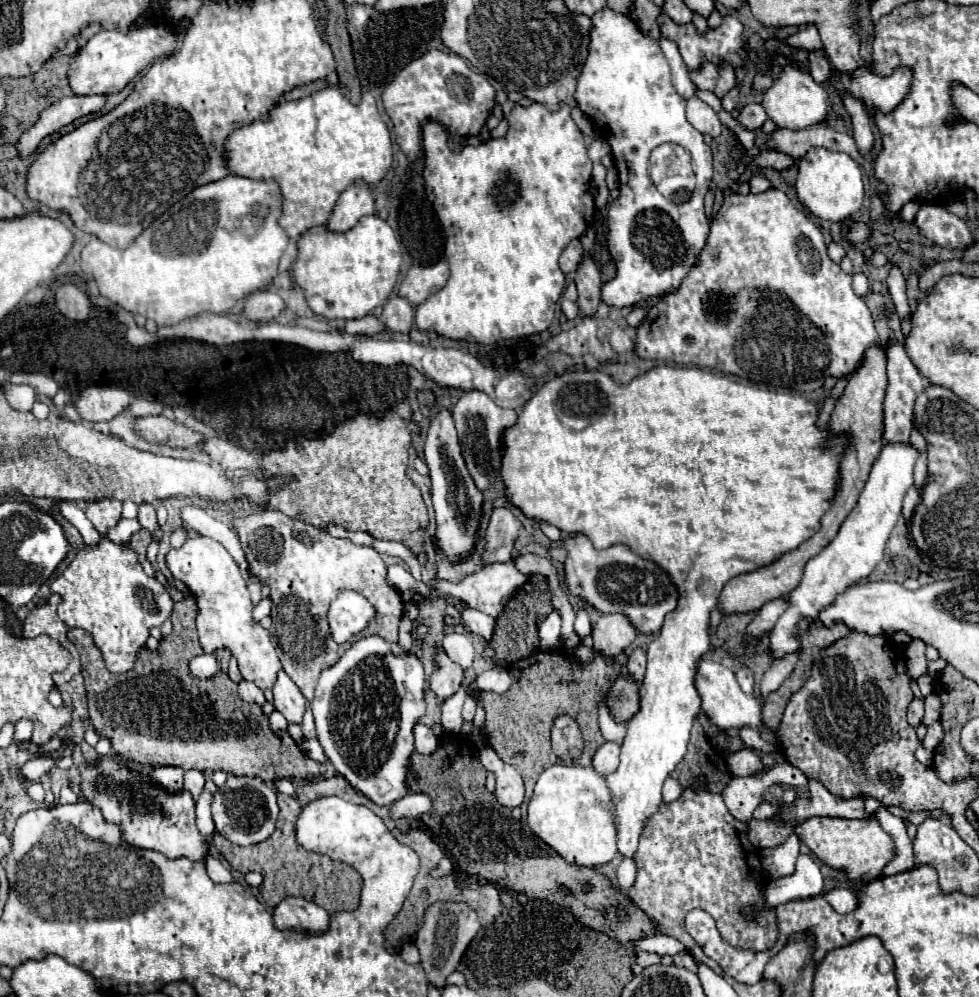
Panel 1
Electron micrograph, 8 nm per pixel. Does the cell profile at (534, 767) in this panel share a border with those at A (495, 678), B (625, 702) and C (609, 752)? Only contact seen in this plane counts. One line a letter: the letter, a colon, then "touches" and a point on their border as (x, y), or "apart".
A: touches (507, 690)
B: touches (610, 685)
C: touches (595, 752)

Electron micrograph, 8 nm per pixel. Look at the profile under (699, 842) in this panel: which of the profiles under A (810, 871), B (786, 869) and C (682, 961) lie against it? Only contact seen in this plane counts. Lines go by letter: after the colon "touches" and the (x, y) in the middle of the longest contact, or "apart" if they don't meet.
A: touches (764, 902)
B: touches (761, 866)
C: touches (691, 956)

